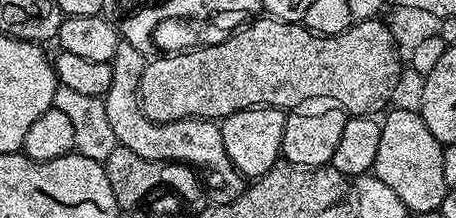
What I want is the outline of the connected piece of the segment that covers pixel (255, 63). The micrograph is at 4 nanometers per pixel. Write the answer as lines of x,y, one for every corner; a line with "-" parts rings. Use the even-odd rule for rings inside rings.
262,19
245,25
240,32
232,31
217,46
159,54
156,60
148,59
139,83
139,107
153,122
164,124
178,120
218,122
246,108
290,110
305,102
305,98
333,98
341,102
343,109
351,116
374,117
390,105
393,86
397,86
401,71
401,52
390,27
384,21
382,24
382,19
360,20
336,36
318,36
299,22

